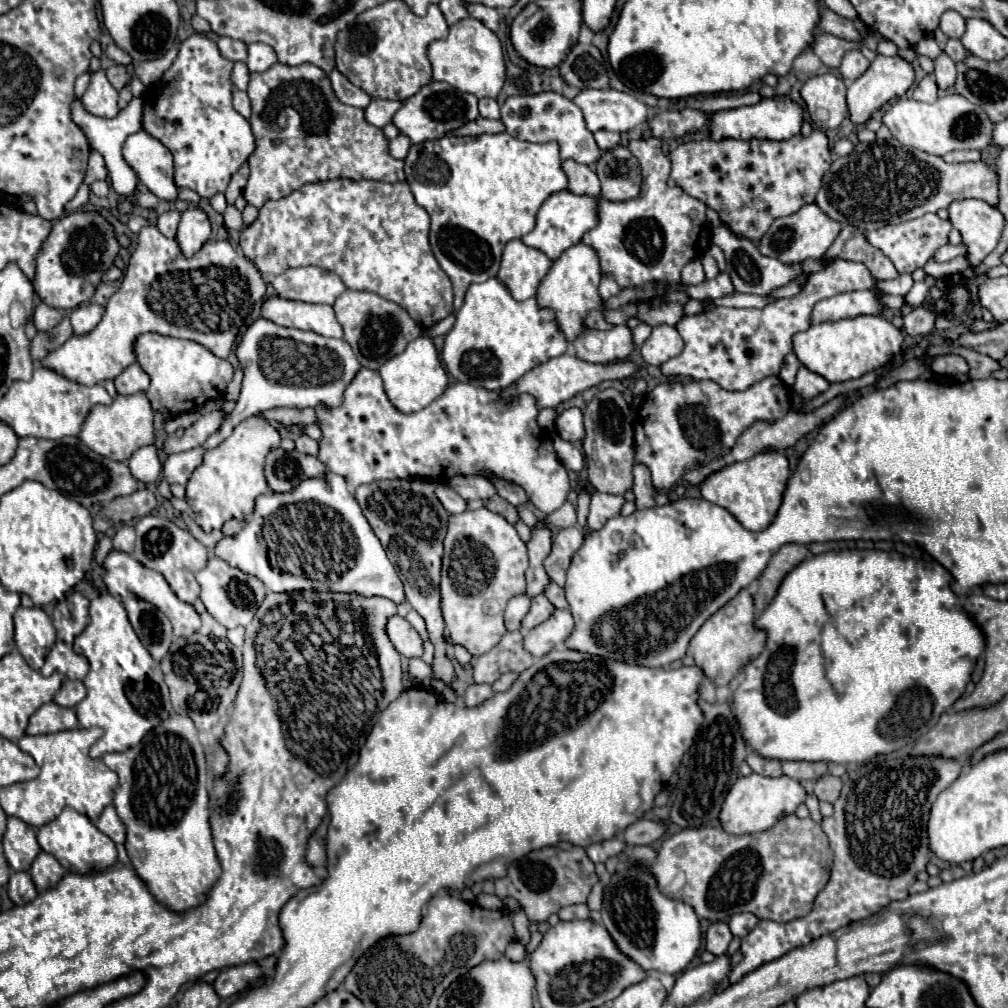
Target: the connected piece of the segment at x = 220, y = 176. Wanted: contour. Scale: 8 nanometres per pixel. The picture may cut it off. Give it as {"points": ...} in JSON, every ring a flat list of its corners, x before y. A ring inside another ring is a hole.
{"points":[[194,34,182,42,170,70,142,96,142,126,172,152,176,186,186,186,202,198,224,192,232,174,256,148,250,122,232,106,232,66,220,56,214,40]]}

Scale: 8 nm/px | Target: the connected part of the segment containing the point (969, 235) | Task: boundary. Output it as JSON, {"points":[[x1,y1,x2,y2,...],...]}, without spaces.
{"points":[[956,200,948,206,952,226,962,234,970,266,976,268,998,244,1004,216,982,200]]}

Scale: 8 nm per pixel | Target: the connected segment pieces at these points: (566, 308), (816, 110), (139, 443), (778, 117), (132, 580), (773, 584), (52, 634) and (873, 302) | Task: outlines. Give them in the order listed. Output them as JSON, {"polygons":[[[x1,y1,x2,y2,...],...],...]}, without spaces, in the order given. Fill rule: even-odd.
{"polygons":[[[578,242,570,246,566,252,562,252,558,260,554,260,554,266,546,274,546,278,540,282,536,298,540,304,556,312,562,332,568,336,570,342,572,342,572,336,578,336,582,332,584,316,588,316,590,310,602,306,602,298,598,294,600,278,602,278,602,270,600,270,600,260,596,250,588,244]],[[834,74,808,78,802,86,802,98,808,106,810,118,816,128,828,130,840,126,846,116,846,84]],[[136,392,130,396,116,396,110,406,96,404,88,418,82,424,80,440,88,444,100,456,108,456,110,460,128,460,138,448,154,444,156,430,154,430,154,408,146,396,146,392]],[[776,96,776,98,762,98,754,106,742,106,734,110,722,110,712,114,712,124,710,124,710,138,722,140,722,138,768,138,768,140,788,140,800,132,804,120,804,110,798,102,786,98,786,96]],[[112,550,108,556,106,556,106,560,104,560,104,564,102,564,102,580,104,580,104,584,106,584,106,588,108,588,108,592,114,596,114,594,118,594,118,596,136,596,136,598,142,598,142,600,146,600,146,602,150,602,150,604,154,604,156,608,160,608,166,616,168,616,168,620,172,622,172,628,174,628,174,636,192,636,198,628,200,628,200,616,198,616,198,612,194,610,194,606,192,604,184,604,174,592,172,592,172,588,168,586,168,582,166,582,166,578,160,574,160,572,156,572,156,570,150,570,150,568,144,568,132,554,128,554,128,552,120,552,120,550]],[[786,544,772,556,772,560,768,562,766,570,760,576,760,590,754,594,754,604,758,612,764,610,774,600,784,576,808,556,810,556,810,550,806,544],[790,548,798,548,798,550,790,550]],[[20,606,14,614,14,626,16,626,14,640,18,652,34,670,40,670,46,654,56,642,56,628,50,616,42,608]],[[874,290,842,292,832,298,826,298,814,306,812,324,820,324,826,320,856,318,862,314,882,314,882,310,884,310,884,304,878,300]]]}

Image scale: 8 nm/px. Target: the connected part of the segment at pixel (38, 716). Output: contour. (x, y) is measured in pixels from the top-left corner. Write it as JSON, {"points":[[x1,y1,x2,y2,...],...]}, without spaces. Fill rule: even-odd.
{"points":[[48,702,36,710,30,718,26,734,52,734,60,730,78,728,78,718,74,708,62,708,56,702]]}

